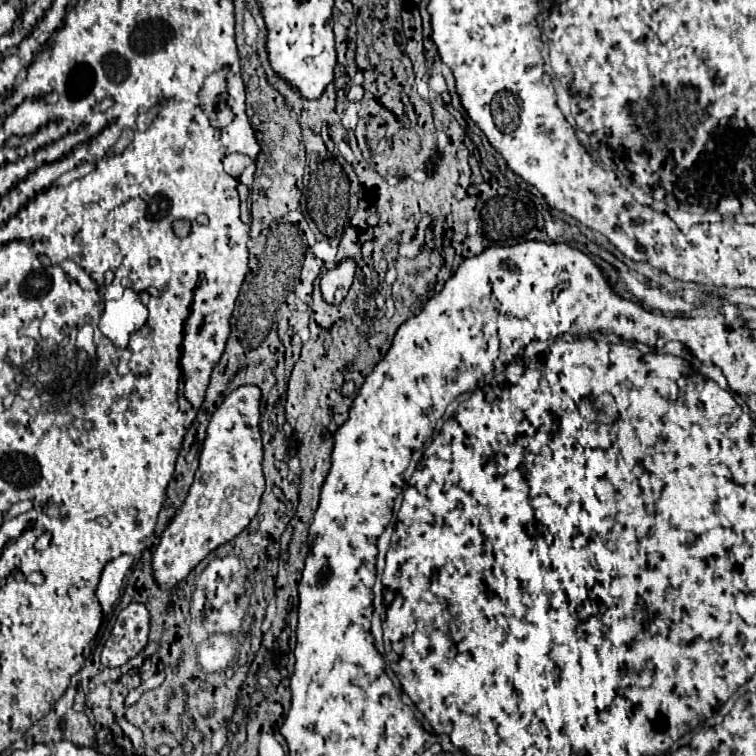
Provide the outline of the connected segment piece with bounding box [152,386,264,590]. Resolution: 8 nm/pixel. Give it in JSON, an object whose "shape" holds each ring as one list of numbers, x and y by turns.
{"shape":[[240,386,228,394,212,414,190,492,178,514,162,532,160,544,152,556,154,582,162,590,172,590,212,550,238,536,256,516,264,492,258,406,260,390,256,386]]}

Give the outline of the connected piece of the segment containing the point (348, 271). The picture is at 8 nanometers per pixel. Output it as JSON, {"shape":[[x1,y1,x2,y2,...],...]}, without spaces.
{"shape":[[346,258,346,260,342,260,340,266,336,266,334,270,330,270,322,276,322,282,320,282,322,298,328,304,340,304,344,300,344,296,348,294,348,290,352,286,354,270,356,270,354,260]]}

